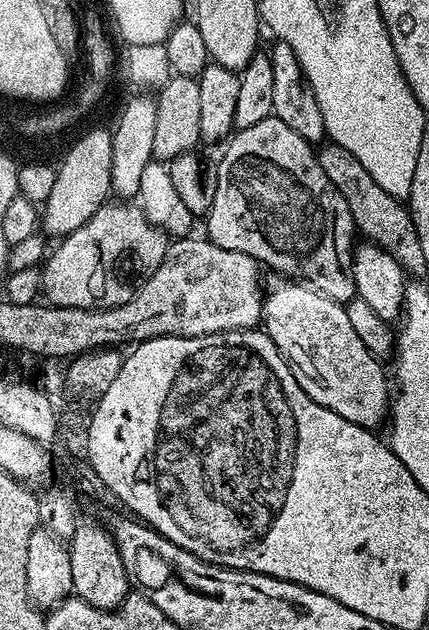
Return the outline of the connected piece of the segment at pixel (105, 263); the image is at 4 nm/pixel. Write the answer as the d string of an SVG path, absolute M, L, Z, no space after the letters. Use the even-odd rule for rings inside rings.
M105 202L78 230L59 241L56 249L42 264L42 296L49 305L58 308L117 308L130 302L130 298L148 277L158 270L168 252L169 237L159 228L153 228L144 211L128 202Z

